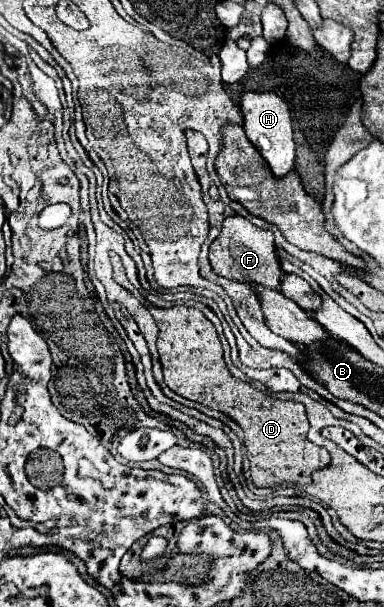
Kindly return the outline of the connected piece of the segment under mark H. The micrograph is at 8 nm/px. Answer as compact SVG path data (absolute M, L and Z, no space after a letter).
M248 91L240 101L244 115L244 131L250 143L260 151L260 155L270 165L274 177L286 177L294 169L294 137L292 137L292 119L288 105L276 93L254 93Z

